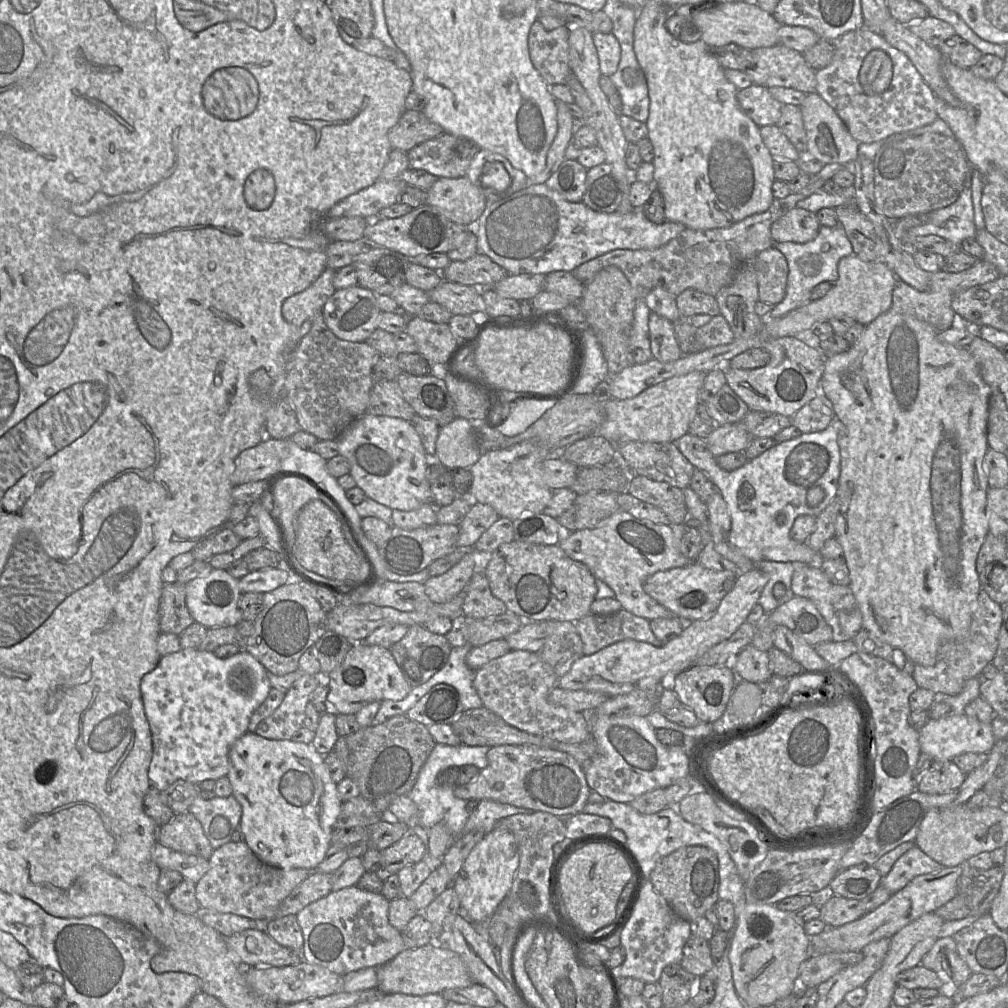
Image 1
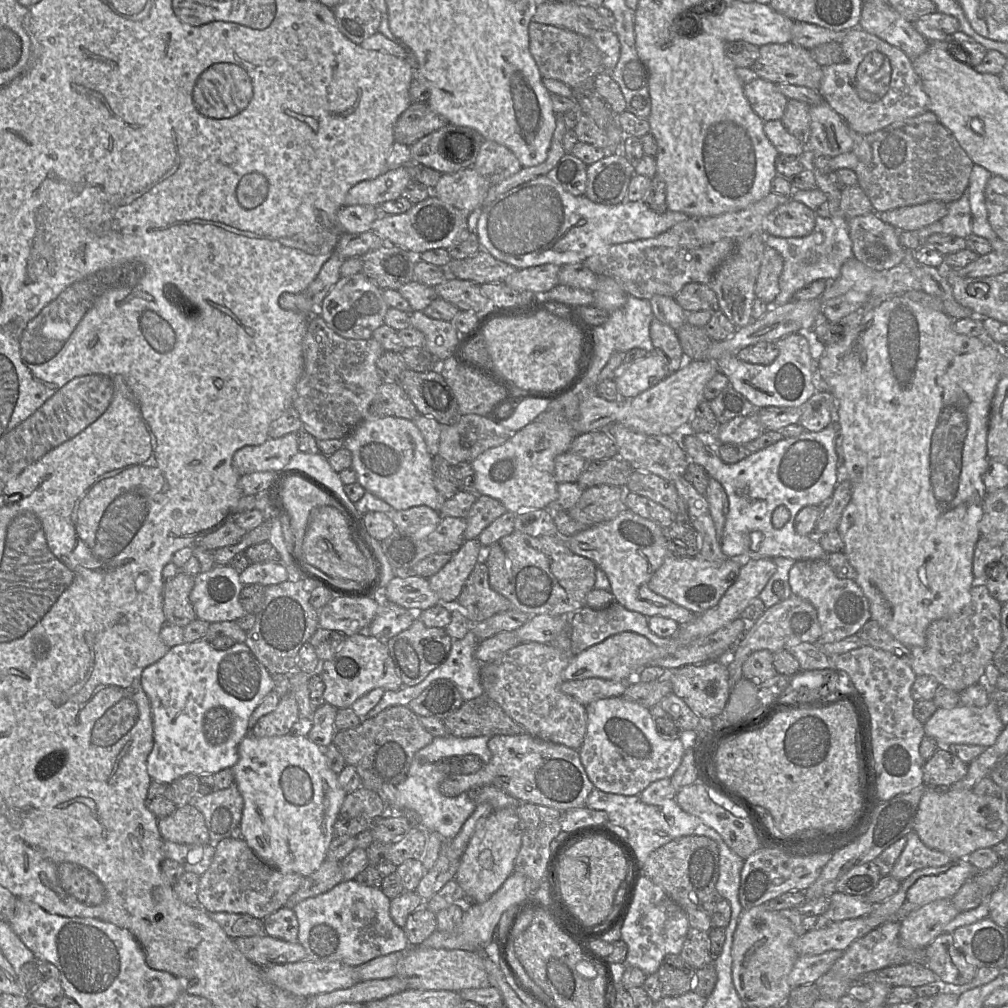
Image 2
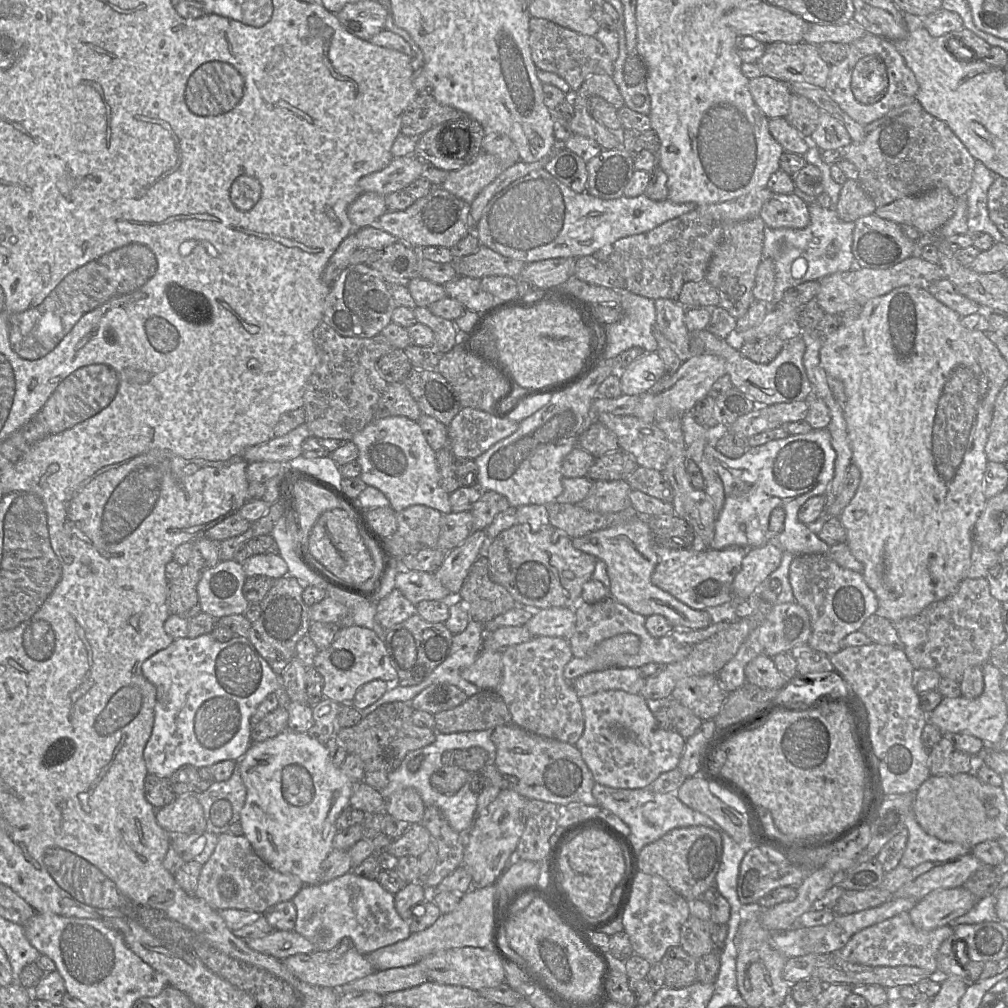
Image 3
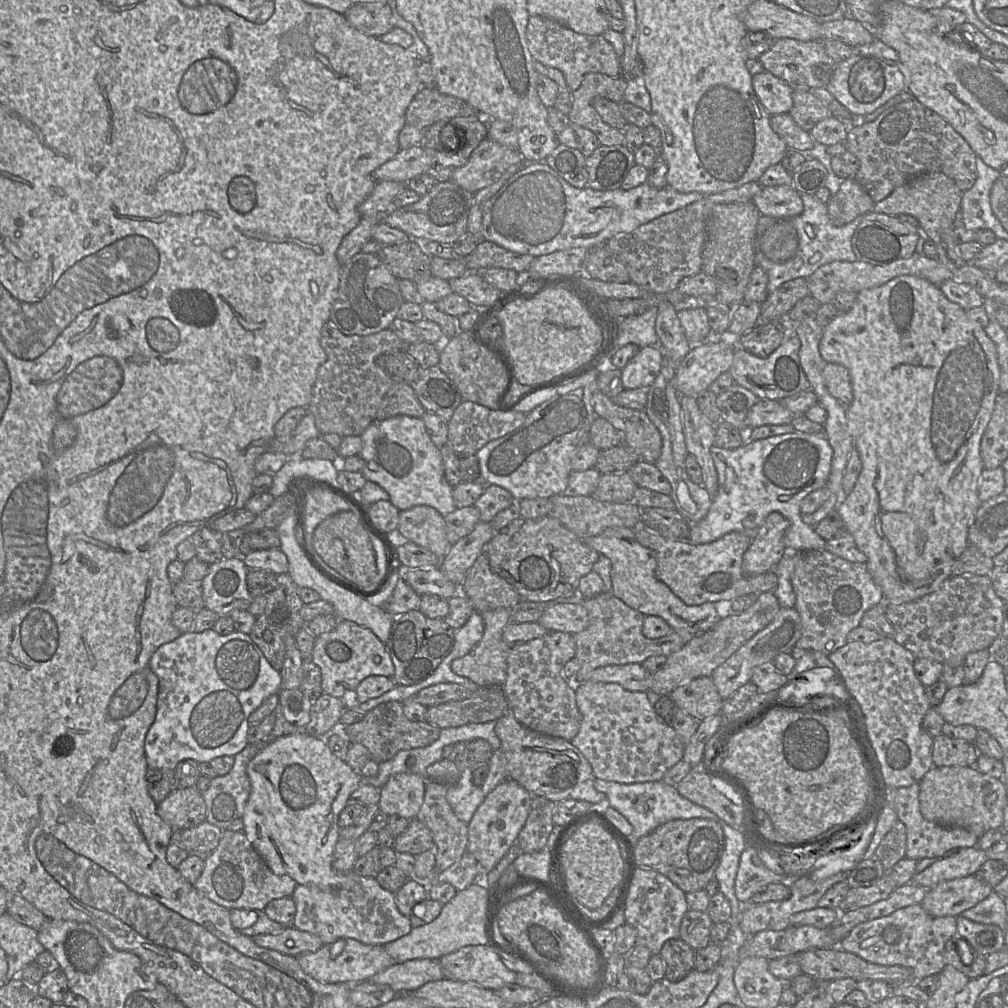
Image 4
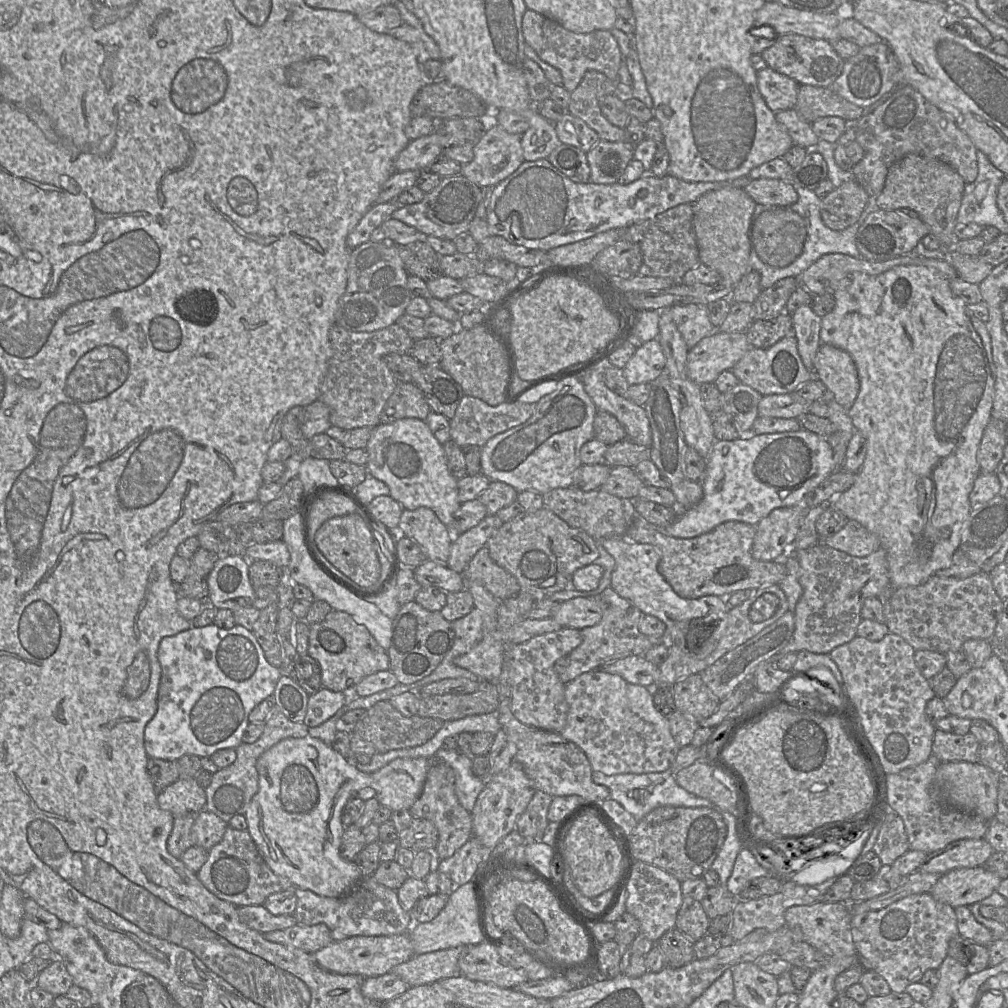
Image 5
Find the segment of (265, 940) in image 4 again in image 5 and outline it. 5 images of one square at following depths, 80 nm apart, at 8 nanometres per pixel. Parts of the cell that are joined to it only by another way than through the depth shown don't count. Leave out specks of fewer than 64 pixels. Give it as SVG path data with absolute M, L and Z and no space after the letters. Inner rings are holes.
M296 923L283 930L263 934L266 940L297 948L308 953L315 953L330 945L334 940L330 929L325 924L304 926Z

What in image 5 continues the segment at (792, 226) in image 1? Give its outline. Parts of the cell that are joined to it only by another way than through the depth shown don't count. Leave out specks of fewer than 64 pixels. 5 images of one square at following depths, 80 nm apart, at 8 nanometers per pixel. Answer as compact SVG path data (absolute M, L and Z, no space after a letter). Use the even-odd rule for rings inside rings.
M753 179L743 190L757 204L789 206L798 200L798 193L793 185L779 179Z

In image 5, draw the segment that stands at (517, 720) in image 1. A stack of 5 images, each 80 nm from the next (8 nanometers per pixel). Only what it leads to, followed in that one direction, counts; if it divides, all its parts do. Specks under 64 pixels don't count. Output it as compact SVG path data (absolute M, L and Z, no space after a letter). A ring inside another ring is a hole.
M562 627L559 630L537 635L517 645L507 647L508 676L511 685L511 711L522 723L534 728L560 732L567 723L569 706L565 698L565 683L554 670L555 662L578 647L582 642L581 629Z

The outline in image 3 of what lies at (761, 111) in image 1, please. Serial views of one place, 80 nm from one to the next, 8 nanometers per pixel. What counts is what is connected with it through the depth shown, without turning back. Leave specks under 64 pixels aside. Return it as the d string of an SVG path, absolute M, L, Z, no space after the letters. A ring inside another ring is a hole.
M761 75L750 79L748 86L755 104L769 119L787 116L792 96L788 84Z

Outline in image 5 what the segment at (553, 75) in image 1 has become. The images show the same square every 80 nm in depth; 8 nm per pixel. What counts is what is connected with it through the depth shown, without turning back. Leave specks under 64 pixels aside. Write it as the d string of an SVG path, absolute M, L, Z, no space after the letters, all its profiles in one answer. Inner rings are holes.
M527 8L522 18L522 33L526 43L546 63L558 69L562 76L562 86L570 93L574 91L588 71L603 73L612 81L618 81L622 62L619 45L609 30L589 33L575 33Z

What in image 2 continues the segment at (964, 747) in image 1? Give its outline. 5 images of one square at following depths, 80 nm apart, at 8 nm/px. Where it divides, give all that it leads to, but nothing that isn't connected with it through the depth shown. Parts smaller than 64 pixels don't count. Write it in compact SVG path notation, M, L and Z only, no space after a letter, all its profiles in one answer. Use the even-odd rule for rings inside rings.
M993 699L983 707L967 707L958 704L954 708L937 708L924 724L925 736L933 738L939 747L949 747L954 744L970 744L989 747L994 744L1004 728L999 713L999 703Z

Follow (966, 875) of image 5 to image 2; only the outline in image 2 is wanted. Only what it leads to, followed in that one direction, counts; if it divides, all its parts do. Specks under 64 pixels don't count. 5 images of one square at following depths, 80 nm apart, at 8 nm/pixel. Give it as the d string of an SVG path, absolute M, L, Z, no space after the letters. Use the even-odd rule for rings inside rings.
M951 899L936 900L912 911L900 922L901 944L907 948L926 948L958 914Z

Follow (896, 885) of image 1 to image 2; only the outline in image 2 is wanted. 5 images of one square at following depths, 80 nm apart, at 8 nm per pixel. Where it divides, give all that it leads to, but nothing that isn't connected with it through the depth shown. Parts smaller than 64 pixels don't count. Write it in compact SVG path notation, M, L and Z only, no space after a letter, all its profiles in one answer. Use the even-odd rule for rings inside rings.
M914 829L907 834L906 838L907 843L890 872L890 875L898 881L904 881L916 870L940 867L952 861L943 852L927 847Z

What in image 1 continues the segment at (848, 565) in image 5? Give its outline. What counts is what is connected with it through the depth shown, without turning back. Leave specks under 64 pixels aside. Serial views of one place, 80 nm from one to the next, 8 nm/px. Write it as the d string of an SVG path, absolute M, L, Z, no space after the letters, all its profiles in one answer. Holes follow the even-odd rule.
M807 564L794 570L791 588L795 596L810 599L817 607L826 623L832 628L833 641L852 640L862 629L862 614L849 586L833 584L821 568Z

